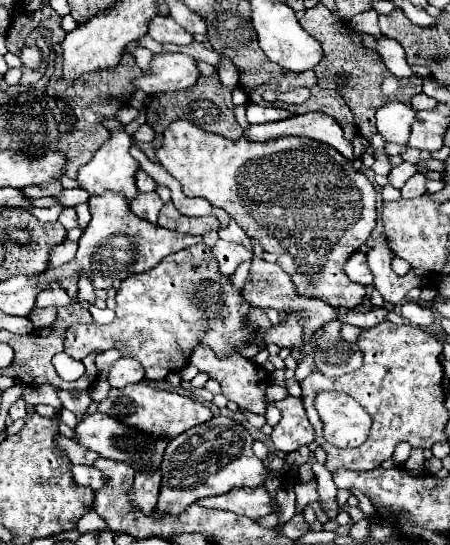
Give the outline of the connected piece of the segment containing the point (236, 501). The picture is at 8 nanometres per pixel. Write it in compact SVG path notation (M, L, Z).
M262 485L256 487L256 489L238 487L234 491L224 493L224 495L204 497L204 499L198 499L198 505L210 507L210 509L232 511L232 513L244 515L248 519L266 517L268 513L272 513L272 499Z

